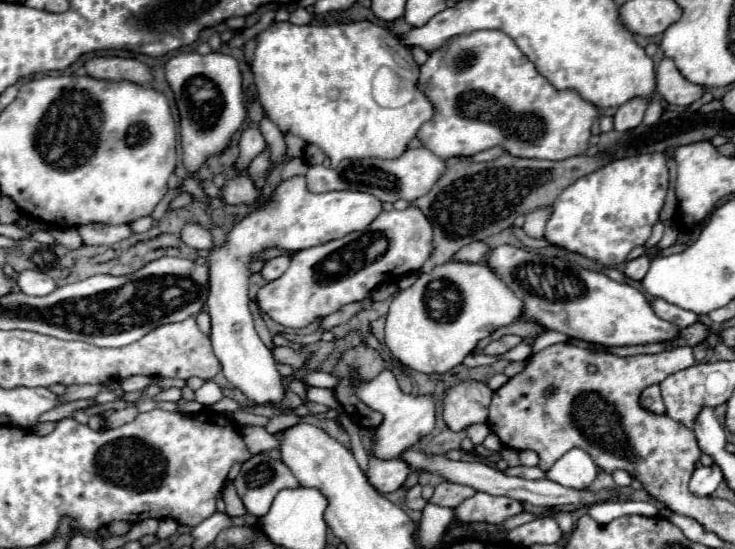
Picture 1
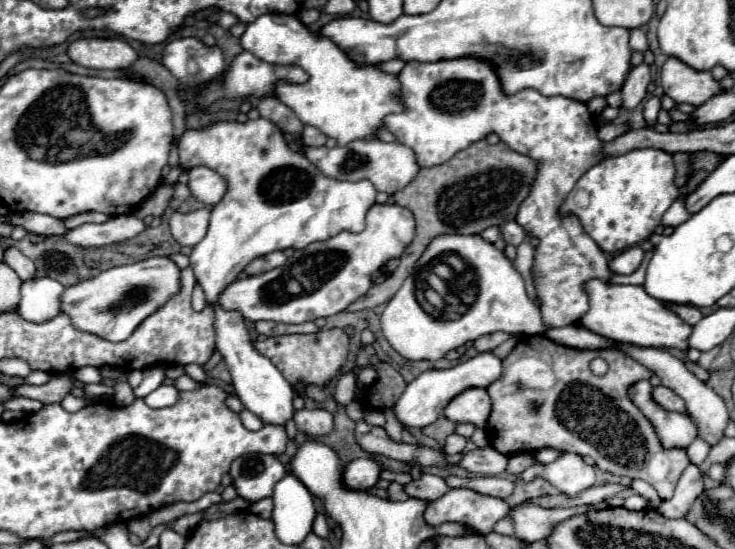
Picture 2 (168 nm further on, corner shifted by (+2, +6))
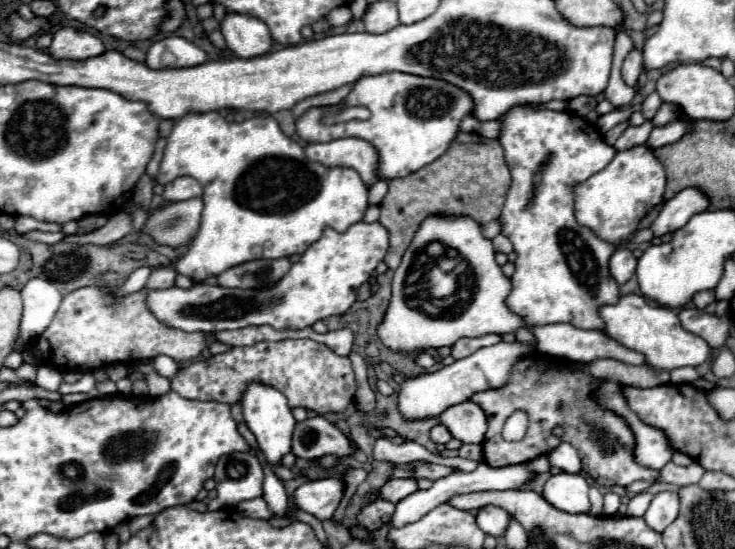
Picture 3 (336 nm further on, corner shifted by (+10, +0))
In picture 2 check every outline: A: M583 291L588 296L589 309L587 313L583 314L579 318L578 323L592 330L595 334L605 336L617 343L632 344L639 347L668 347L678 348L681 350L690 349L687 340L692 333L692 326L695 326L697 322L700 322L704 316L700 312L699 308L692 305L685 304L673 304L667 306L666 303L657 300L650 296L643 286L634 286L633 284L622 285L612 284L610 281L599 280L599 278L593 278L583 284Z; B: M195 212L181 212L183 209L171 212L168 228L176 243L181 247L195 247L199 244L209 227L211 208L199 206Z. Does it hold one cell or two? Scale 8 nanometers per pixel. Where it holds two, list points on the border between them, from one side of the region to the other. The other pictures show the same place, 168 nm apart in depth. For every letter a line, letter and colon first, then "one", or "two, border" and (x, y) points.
A: two, border (669, 306), (672, 311), (691, 326)
B: one

